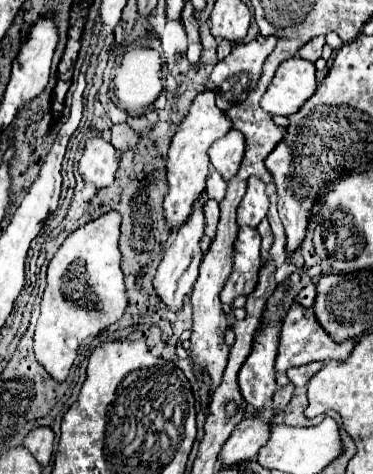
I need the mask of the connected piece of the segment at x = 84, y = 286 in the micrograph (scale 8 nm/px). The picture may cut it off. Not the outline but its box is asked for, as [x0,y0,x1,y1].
[35,211,127,381]

